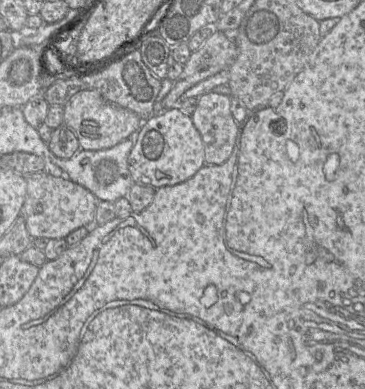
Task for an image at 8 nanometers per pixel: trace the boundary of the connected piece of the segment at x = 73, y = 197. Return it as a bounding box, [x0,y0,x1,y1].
[21,171,99,240]

